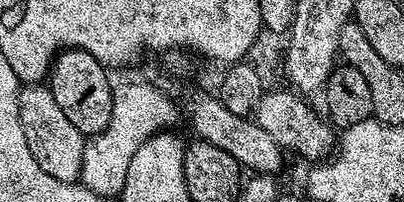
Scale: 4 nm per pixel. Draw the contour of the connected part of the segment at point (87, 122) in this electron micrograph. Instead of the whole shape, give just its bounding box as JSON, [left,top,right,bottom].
[48,49,114,138]

